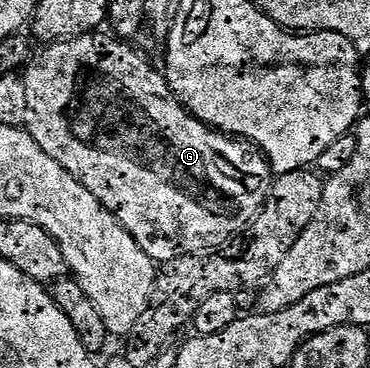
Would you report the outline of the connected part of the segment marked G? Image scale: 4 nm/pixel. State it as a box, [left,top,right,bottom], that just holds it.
[22,30,272,265]

